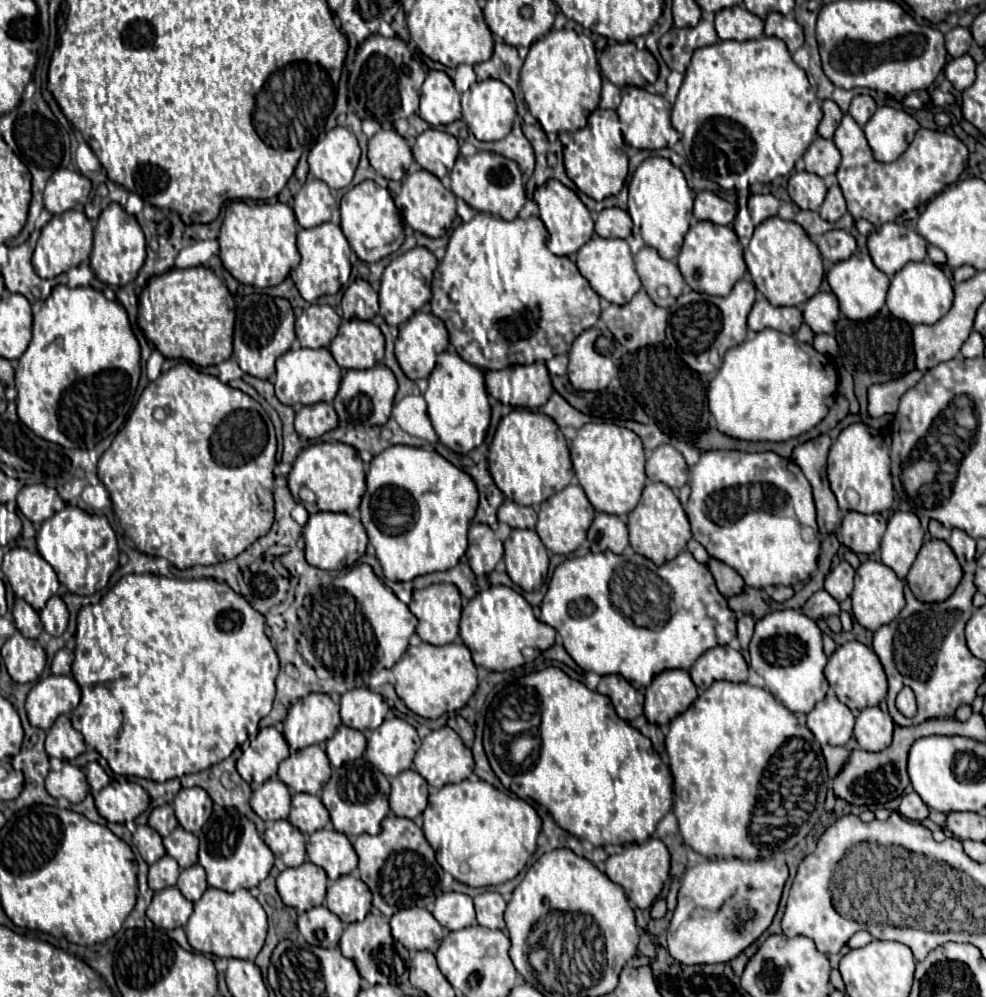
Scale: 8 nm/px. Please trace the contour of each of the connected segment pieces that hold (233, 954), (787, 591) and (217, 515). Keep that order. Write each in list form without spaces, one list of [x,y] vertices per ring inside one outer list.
[[[208,888],[206,896],[202,896],[198,904],[194,904],[194,912],[186,924],[186,936],[194,950],[222,958],[254,960],[264,946],[266,932],[268,932],[266,912],[248,890],[228,894],[218,888]]]
[[[772,586],[772,588],[768,588],[766,592],[768,592],[768,596],[770,596],[772,600],[776,600],[776,602],[784,602],[784,600],[788,600],[788,598],[794,596],[794,590],[792,590],[790,586]]]
[[[188,362],[176,364],[174,368],[170,368],[168,372],[160,374],[158,380],[150,382],[134,412],[130,414],[128,422],[124,424],[124,428],[116,434],[110,450],[104,452],[104,456],[98,460],[98,478],[102,480],[102,484],[106,486],[110,498],[112,498],[112,506],[116,516],[120,518],[120,524],[126,532],[126,536],[134,542],[134,546],[148,556],[160,556],[166,558],[172,566],[176,566],[178,570],[184,568],[192,568],[198,564],[218,564],[220,560],[230,560],[234,556],[238,556],[240,552],[244,552],[250,544],[254,544],[258,538],[266,536],[272,522],[274,522],[274,500],[272,500],[272,482],[274,482],[274,466],[276,466],[276,436],[274,430],[270,430],[270,426],[266,424],[266,420],[262,418],[262,406],[252,400],[248,394],[230,388],[228,384],[222,384],[216,376],[210,374],[202,374],[196,368],[192,368]]]

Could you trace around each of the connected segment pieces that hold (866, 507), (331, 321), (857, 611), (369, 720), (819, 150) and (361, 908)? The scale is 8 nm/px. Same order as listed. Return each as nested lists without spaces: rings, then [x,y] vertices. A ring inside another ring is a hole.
[[[850,424],[848,428],[844,428],[840,432],[840,436],[836,438],[836,442],[832,444],[830,452],[828,452],[828,482],[830,482],[830,490],[834,492],[834,496],[838,498],[838,504],[842,510],[848,510],[848,502],[844,500],[844,492],[848,488],[854,488],[860,496],[858,506],[854,508],[856,512],[862,514],[876,514],[876,512],[884,512],[892,506],[894,500],[894,488],[892,488],[892,478],[890,478],[890,454],[888,448],[882,442],[880,448],[880,434],[866,426],[866,424]]]
[[[312,304],[296,318],[296,338],[306,348],[326,348],[338,332],[340,318],[330,306]]]
[[[864,562],[856,570],[854,580],[854,592],[852,592],[852,612],[860,626],[868,630],[878,630],[880,626],[888,624],[898,616],[898,612],[904,608],[904,594],[902,594],[902,582],[896,578],[896,574],[886,568],[882,562]]]
[[[354,688],[342,694],[342,702],[340,702],[342,722],[360,732],[378,728],[389,710],[385,699],[380,694],[370,692],[368,688]]]
[[[816,136],[804,154],[806,172],[814,172],[818,176],[834,174],[840,166],[840,150],[832,140]]]
[[[346,874],[328,886],[326,908],[334,912],[344,924],[364,920],[370,912],[370,906],[372,894],[360,878]]]

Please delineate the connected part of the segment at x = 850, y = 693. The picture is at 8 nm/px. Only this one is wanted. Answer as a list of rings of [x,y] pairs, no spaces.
[[[852,640],[852,642],[838,646],[836,652],[828,658],[828,664],[824,668],[824,676],[830,684],[830,688],[836,692],[838,700],[842,704],[846,704],[852,712],[860,712],[868,706],[878,706],[878,702],[886,698],[888,684],[886,684],[882,664],[880,664],[878,656],[874,654],[874,650],[870,650],[862,642]]]

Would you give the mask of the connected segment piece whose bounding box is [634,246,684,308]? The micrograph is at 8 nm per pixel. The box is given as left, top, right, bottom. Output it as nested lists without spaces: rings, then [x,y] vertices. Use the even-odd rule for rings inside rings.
[[[644,246],[634,256],[634,262],[636,262],[636,272],[638,272],[640,280],[642,280],[642,286],[646,288],[646,292],[654,300],[654,304],[668,308],[682,294],[684,278],[680,274],[678,266],[674,262],[670,262],[670,260],[660,258],[660,254],[654,248]],[[658,286],[666,286],[670,296],[668,298],[660,298],[656,294]]]

